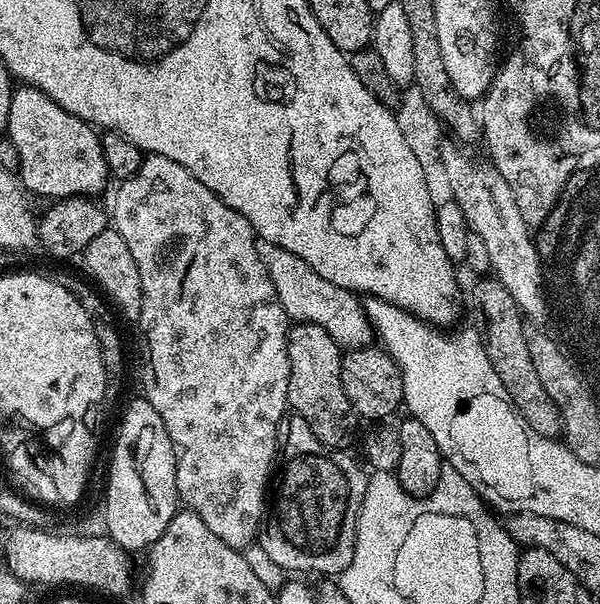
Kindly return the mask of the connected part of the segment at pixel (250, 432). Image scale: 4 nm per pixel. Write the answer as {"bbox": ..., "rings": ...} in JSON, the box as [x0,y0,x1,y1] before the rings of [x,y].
{"bbox":[112,154,291,549],"rings":[[[147,154],[140,169],[136,169],[132,177],[121,180],[117,186],[114,211],[112,207],[112,227],[120,233],[120,237],[124,237],[124,242],[132,253],[132,261],[136,261],[136,269],[140,269],[142,308],[136,327],[142,334],[142,351],[146,354],[146,360],[142,363],[142,387],[146,390],[143,391],[144,398],[152,405],[152,409],[156,409],[156,413],[160,413],[160,421],[164,421],[164,429],[168,429],[168,437],[174,443],[178,456],[178,498],[189,510],[196,513],[196,517],[200,517],[200,521],[204,521],[204,525],[208,525],[208,529],[212,529],[212,533],[216,533],[216,537],[220,537],[220,541],[224,541],[224,545],[245,549],[257,540],[268,511],[266,486],[270,483],[270,466],[273,463],[275,466],[276,456],[280,451],[280,428],[288,411],[286,398],[290,362],[286,337],[290,334],[291,320],[286,318],[284,305],[280,305],[280,297],[276,297],[276,285],[272,285],[272,277],[268,277],[268,269],[260,253],[256,253],[256,236],[250,222],[236,213],[236,209],[228,206],[220,196],[212,193],[208,185],[196,181],[196,177],[192,177],[192,173],[184,169],[184,165],[176,165],[176,161],[163,155]]]}

